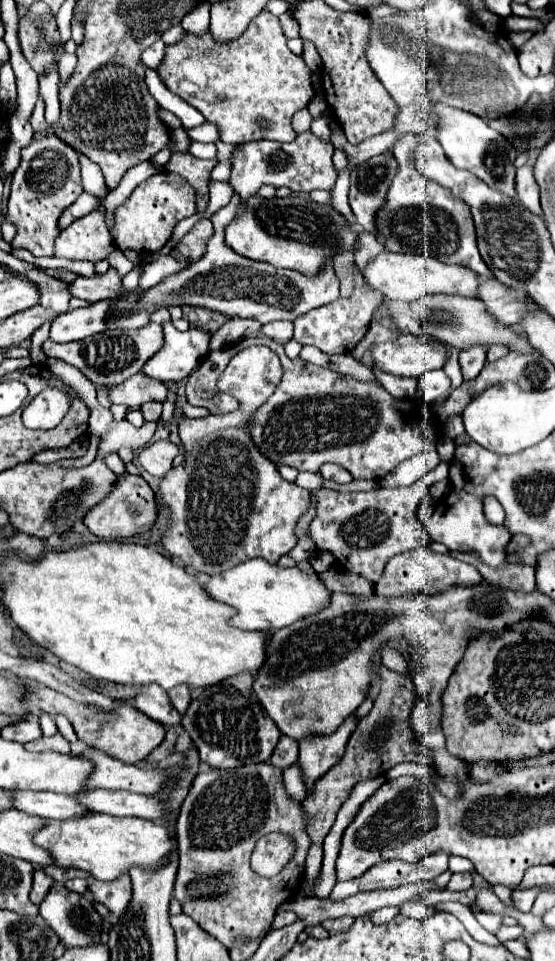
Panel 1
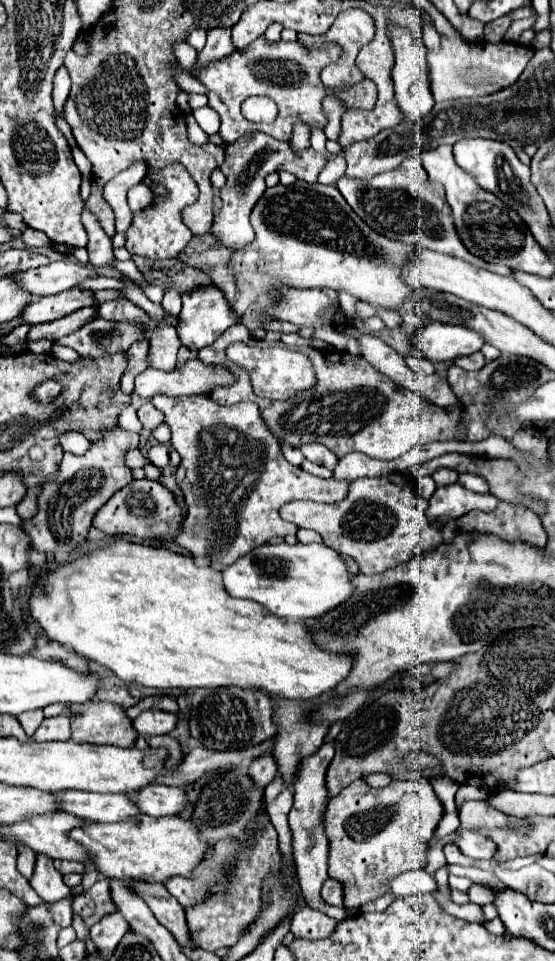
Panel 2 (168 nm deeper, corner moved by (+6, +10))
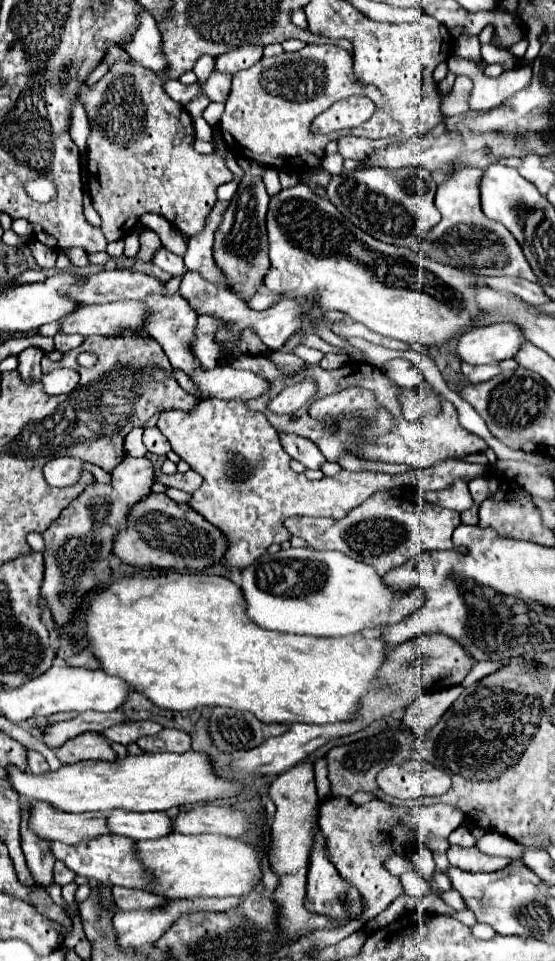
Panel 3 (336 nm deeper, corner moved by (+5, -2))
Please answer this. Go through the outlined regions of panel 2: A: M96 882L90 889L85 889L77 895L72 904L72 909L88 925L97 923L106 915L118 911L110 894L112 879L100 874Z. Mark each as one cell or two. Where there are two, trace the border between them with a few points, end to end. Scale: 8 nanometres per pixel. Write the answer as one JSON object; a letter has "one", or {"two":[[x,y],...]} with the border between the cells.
{"A":"one"}

